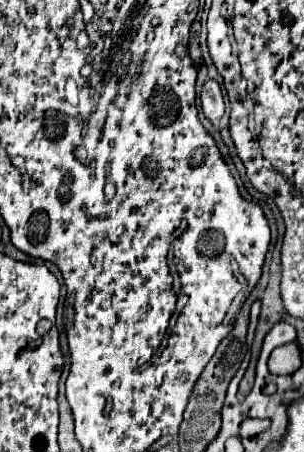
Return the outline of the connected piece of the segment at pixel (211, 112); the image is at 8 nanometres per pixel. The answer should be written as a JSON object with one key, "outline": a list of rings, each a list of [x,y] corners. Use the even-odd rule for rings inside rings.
{"outline":[[[207,79],[201,91],[201,107],[203,107],[203,115],[215,123],[223,117],[225,111],[225,103],[223,103],[223,95],[221,95],[221,87],[217,81]]]}

